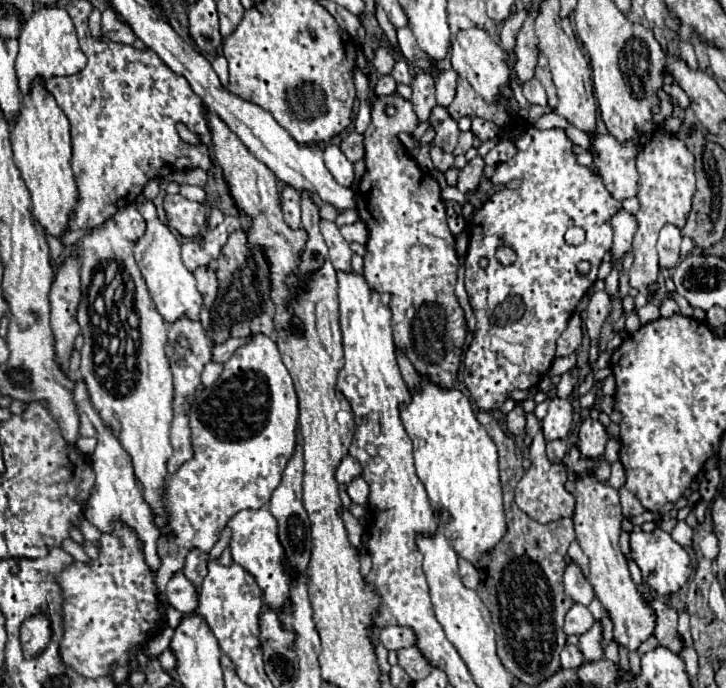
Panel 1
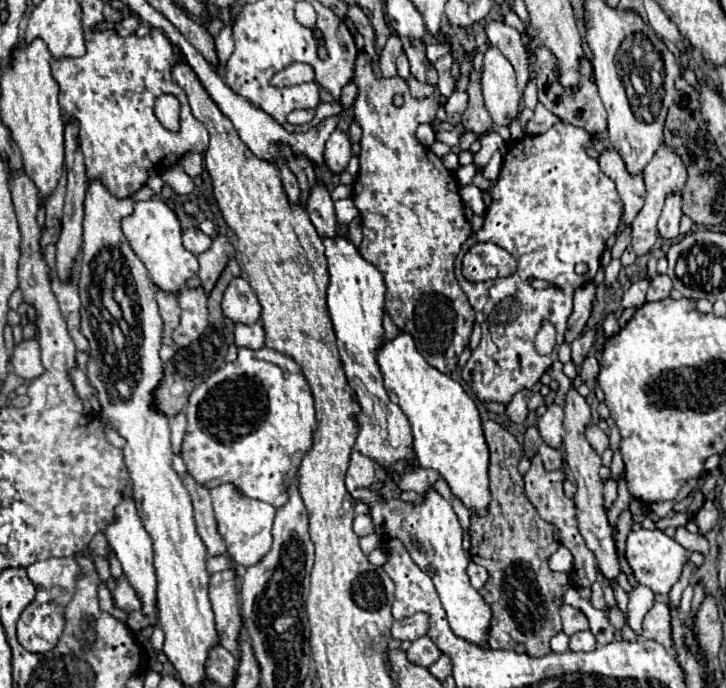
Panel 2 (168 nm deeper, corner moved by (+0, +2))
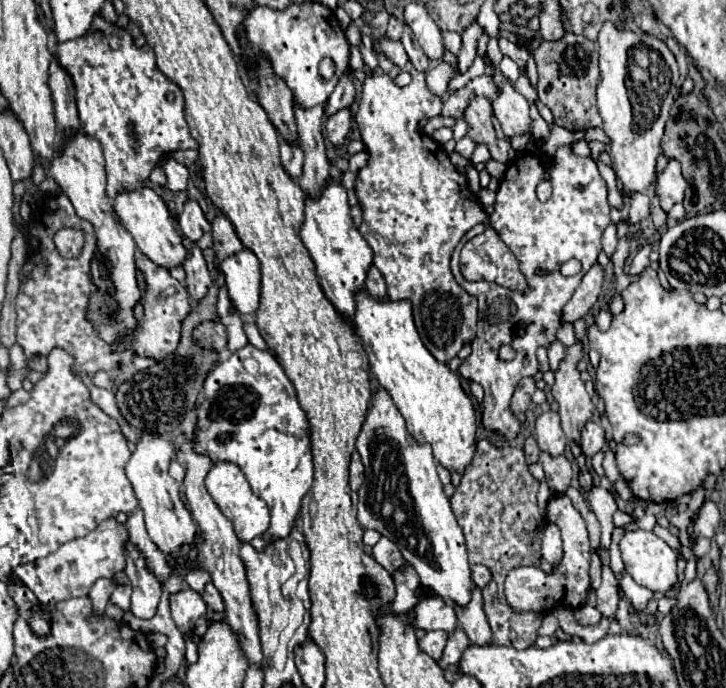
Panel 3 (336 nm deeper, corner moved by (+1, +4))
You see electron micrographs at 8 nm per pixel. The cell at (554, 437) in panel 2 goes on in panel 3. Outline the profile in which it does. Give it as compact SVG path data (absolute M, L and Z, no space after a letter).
M545 412L537 418L535 440L539 448L551 456L561 456L567 446L567 436L561 428L561 420L557 412Z

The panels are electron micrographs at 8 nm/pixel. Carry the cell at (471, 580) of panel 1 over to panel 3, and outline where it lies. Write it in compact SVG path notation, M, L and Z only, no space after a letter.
M483 564L471 566L471 572L473 572L473 582L475 582L479 588L485 588L485 586L489 584L489 570L487 570Z

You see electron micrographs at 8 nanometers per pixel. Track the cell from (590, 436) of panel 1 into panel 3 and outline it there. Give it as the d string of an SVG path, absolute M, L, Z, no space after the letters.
M587 422L585 428L581 430L581 440L579 440L581 448L583 448L583 454L587 458L591 458L593 454L597 454L603 444L605 444L605 432L603 428L597 424L597 422Z

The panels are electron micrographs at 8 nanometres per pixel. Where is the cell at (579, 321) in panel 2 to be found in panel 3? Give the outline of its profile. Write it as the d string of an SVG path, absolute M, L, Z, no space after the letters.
M593 264L591 270L583 276L571 300L565 304L563 320L575 322L583 318L591 310L591 306L597 302L597 296L601 294L601 286L603 286L603 268L599 264Z

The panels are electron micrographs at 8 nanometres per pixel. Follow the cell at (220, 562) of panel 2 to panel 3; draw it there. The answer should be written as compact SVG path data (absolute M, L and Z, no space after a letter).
M189 570L185 580L187 580L189 588L193 588L193 590L201 592L201 590L205 588L205 584L211 580L211 576L209 576L205 570Z

